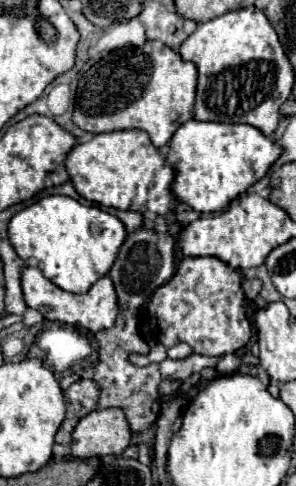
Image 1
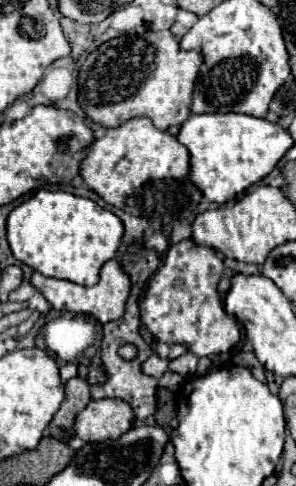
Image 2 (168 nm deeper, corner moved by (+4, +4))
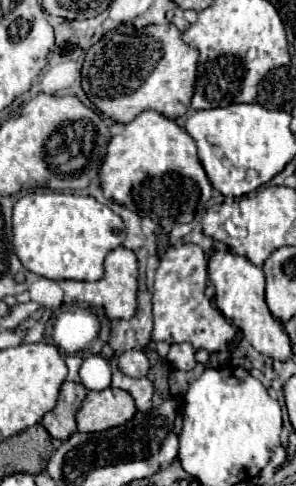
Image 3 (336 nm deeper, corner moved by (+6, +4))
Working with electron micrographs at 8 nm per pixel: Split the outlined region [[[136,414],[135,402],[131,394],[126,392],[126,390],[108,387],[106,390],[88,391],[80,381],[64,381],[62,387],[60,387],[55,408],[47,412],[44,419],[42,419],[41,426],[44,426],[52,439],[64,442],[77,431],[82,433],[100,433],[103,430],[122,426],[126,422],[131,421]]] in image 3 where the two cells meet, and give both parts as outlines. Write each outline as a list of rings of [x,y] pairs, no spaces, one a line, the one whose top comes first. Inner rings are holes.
[[[64,381],[55,408],[47,412],[41,422],[52,439],[64,442],[77,432],[76,413],[88,392],[80,381]]]
[[[121,388],[89,391],[76,413],[77,431],[102,432],[122,426],[137,414],[131,394]]]

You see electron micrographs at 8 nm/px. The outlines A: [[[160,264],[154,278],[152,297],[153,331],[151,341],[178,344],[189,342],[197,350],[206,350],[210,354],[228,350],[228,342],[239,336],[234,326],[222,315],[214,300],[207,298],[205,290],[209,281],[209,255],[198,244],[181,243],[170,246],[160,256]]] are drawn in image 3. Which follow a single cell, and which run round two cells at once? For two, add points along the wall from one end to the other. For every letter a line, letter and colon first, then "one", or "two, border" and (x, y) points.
A: one

